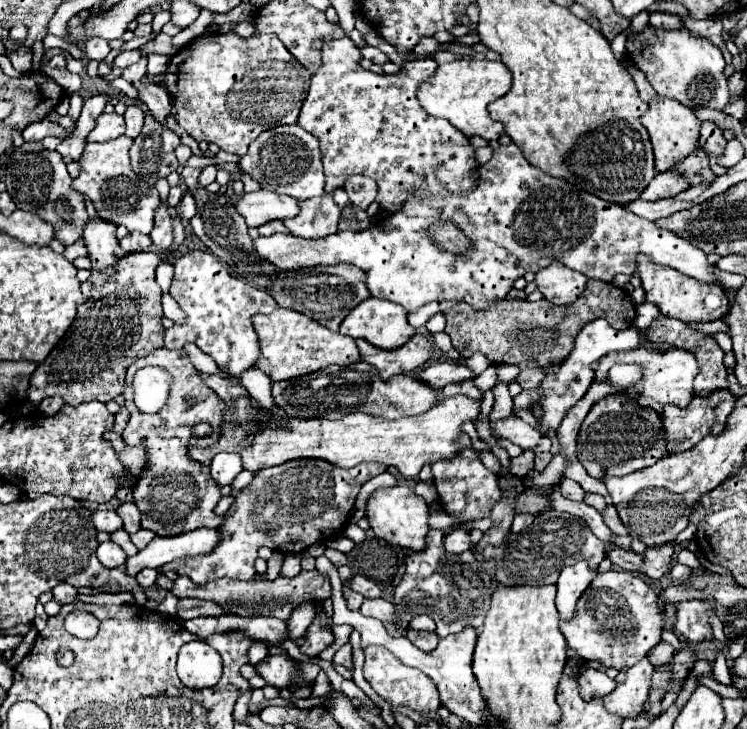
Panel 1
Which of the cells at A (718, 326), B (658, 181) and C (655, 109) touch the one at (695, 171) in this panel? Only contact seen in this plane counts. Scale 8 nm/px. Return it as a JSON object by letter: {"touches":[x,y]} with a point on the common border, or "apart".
{"A":"apart","B":{"touches":[684,176]},"C":{"touches":[685,157]}}

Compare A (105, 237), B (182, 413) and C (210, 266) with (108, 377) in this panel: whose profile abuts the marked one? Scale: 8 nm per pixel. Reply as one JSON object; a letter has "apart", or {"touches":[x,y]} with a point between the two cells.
{"A":{"touches":[103,271]},"B":{"touches":[151,352]},"C":{"touches":[163,338]}}

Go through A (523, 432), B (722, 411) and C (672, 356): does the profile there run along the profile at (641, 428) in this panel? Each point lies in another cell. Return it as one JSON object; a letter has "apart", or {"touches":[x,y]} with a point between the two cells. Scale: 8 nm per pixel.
{"A":"apart","B":{"touches":[664,432]},"C":{"touches":[636,402]}}

